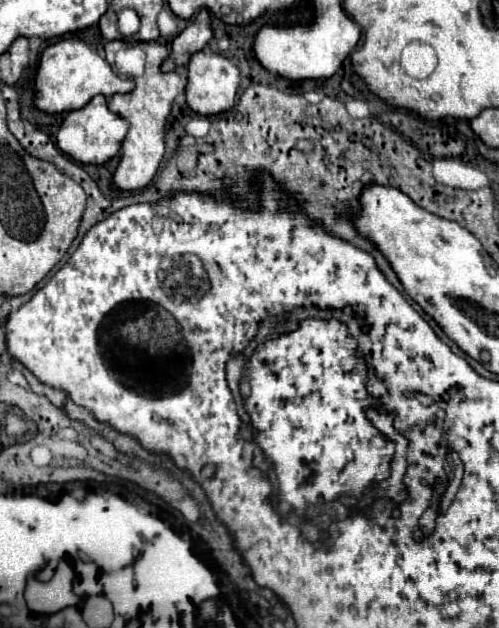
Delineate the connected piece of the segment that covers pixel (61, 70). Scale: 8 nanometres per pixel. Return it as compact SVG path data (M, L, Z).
M62 39L44 49L40 57L40 67L36 73L36 95L34 103L38 109L46 113L66 113L74 109L82 109L90 103L94 95L112 97L116 93L130 93L134 89L134 81L128 77L120 77L112 71L106 59L102 59L96 51L92 51L80 39Z

